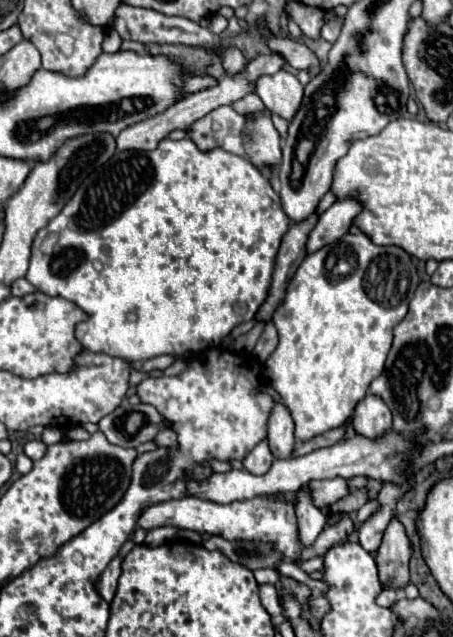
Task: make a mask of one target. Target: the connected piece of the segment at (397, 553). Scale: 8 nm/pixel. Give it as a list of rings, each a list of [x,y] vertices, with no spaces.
[[[392,518],[384,532],[382,544],[376,552],[380,586],[394,590],[406,588],[410,584],[408,560],[410,560],[410,540],[398,518]]]

